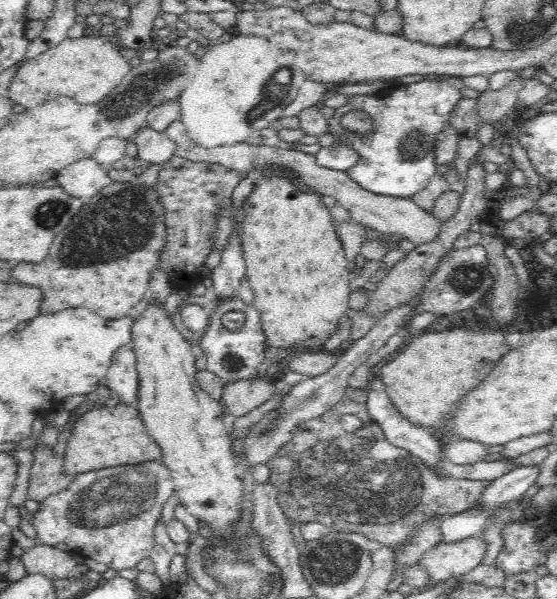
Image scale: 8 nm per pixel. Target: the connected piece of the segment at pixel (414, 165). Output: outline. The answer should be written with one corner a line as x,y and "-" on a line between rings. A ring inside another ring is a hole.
450,76
449,79
446,80
422,80
419,82
414,83
408,83
408,84
402,84
398,82
394,82
394,85
390,88
380,90
378,92
375,92
374,94
365,94
365,95
352,95
348,102
341,107
338,107
334,111
334,115
331,119
328,120
328,130
331,132
331,135
333,136
335,142
334,145
345,145
349,146
351,150
354,150
357,154
359,154
359,163
353,167
353,169
347,171
346,173
349,175
350,179
353,179
353,182
357,183
360,187
363,187
366,191
369,191
373,194
381,194
386,196
395,196
395,197
402,197
402,199
409,199
412,197
412,195
415,195
419,193
419,191
423,191
425,187
431,182
431,179
437,174
437,165
436,165
436,156
435,156
435,147
436,147
436,140
439,134
439,131
443,131
445,127
448,127
451,125
451,113
453,113
453,109
457,107
457,103
463,99
463,93
461,93
461,89
463,87
466,87
465,82
459,78
459,76
-
353,110
363,110
367,112
367,114
371,115
371,118
375,120
375,131
373,131
373,134
370,134
369,136
366,136
363,138
363,136
355,137
355,135
349,135
347,131
339,131
337,129
337,121
341,121
341,118
350,111

